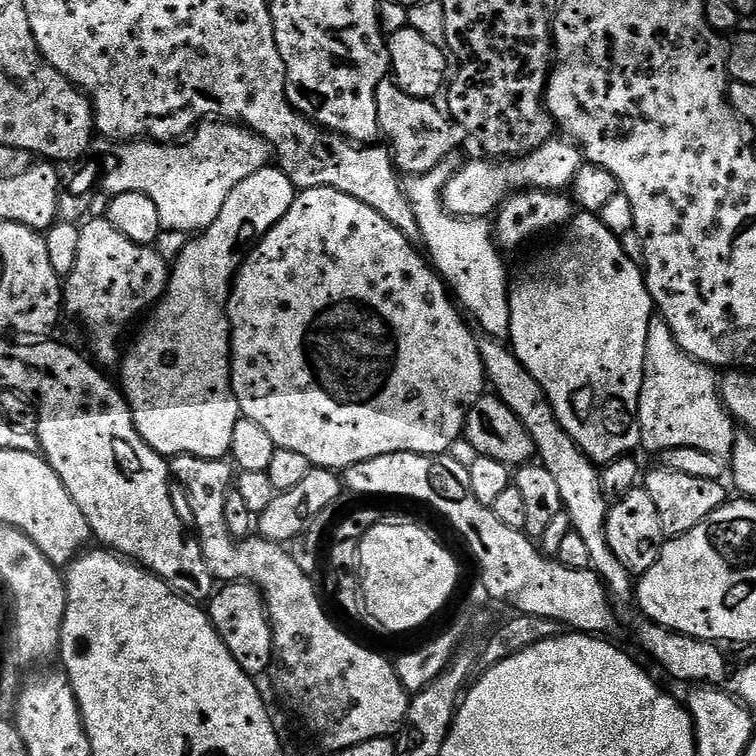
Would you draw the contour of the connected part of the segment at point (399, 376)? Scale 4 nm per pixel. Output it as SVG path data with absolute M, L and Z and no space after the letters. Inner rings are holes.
M333 188L303 189L290 210L286 210L282 222L275 224L245 256L232 284L228 299L228 325L232 328L232 393L236 395L241 417L262 426L277 448L295 450L310 458L314 468L343 470L370 458L382 458L382 454L399 452L413 452L419 456L451 453L454 442L464 435L468 411L486 392L480 345L477 337L468 333L463 319L465 317L454 303L448 285L441 280L425 253L405 238L402 230L390 226L378 210L370 210L366 202L358 202L358 198L350 198L350 194L342 194Z

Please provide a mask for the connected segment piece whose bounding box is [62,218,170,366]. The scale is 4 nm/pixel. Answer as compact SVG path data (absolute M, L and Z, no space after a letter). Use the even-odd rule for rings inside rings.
M92 218L80 228L78 262L63 281L62 308L88 331L91 355L97 365L115 365L121 359L120 335L124 328L163 300L169 275L169 261L164 260L155 247L130 242L126 234L114 230L108 219Z

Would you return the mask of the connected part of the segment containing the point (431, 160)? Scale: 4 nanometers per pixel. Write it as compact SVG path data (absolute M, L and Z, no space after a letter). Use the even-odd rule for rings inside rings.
M385 78L382 82L378 82L376 101L378 102L380 131L386 137L386 140L388 136L386 144L390 149L392 162L401 173L408 176L421 176L430 170L434 170L434 166L445 163L449 159L448 151L452 148L452 128L454 132L454 124L447 111L441 105L439 108L436 102L432 100L414 98L410 94L406 94L406 90L399 88L395 79L392 78Z

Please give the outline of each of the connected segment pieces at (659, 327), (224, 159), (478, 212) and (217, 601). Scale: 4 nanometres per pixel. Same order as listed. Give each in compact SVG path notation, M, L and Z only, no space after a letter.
M653 318L650 322L646 338L645 372L639 398L639 422L641 447L653 454L673 449L675 446L689 446L704 450L723 460L731 457L736 424L720 399L717 375L707 364L700 364L681 350L676 345L676 339L668 323L659 318Z
M205 122L195 129L187 142L124 142L117 148L120 149L109 158L108 169L104 172L103 191L109 197L127 192L146 194L150 202L158 206L161 229L185 234L199 234L212 225L222 211L226 198L230 198L230 190L234 190L238 182L250 178L250 174L262 170L270 160L268 143L251 128L236 122Z
M553 138L525 156L469 159L467 163L453 171L452 177L446 182L440 201L452 216L461 216L467 220L483 220L499 212L500 205L513 192L535 190L560 194L571 189L582 163L582 153L571 140Z
M228 582L221 590L213 591L211 600L207 601L206 611L212 620L214 630L218 630L218 638L226 642L226 650L234 654L234 662L242 666L247 676L260 678L260 675L267 673L272 666L272 627L268 621L268 612L264 609L264 598L260 589L247 582Z

